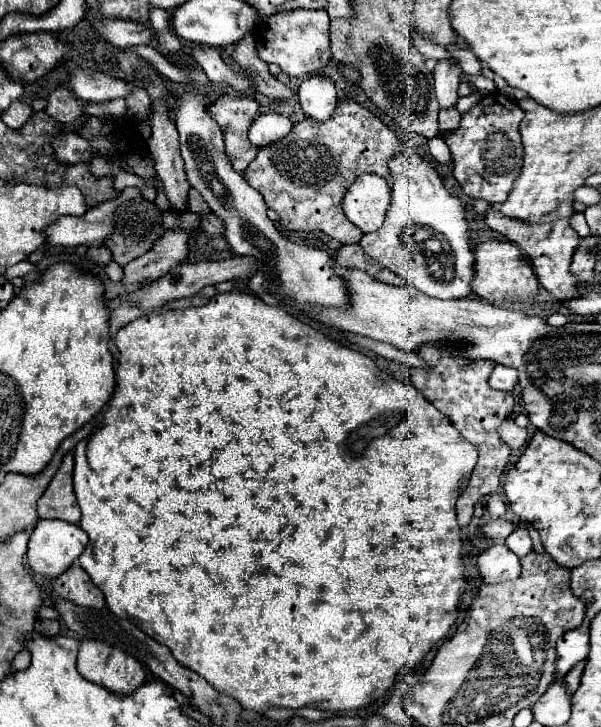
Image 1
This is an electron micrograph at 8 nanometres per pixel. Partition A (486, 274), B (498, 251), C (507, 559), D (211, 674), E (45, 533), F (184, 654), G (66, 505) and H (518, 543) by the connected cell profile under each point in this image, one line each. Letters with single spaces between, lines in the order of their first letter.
A B
C
D F
E
G
H

